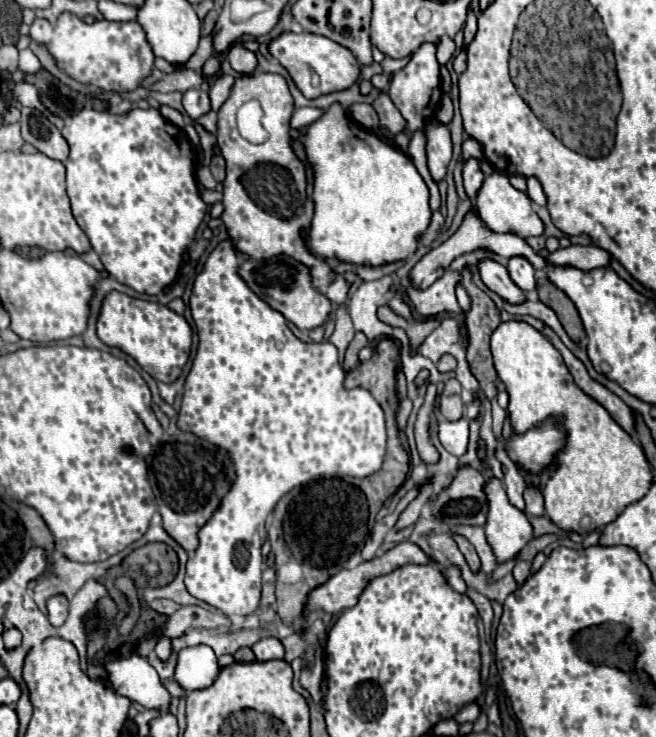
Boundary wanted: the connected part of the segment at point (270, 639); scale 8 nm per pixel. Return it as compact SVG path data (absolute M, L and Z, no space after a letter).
M264 636L260 638L254 646L252 652L256 654L256 660L266 662L266 660L274 660L274 658L282 658L284 656L284 646L278 638L274 636Z

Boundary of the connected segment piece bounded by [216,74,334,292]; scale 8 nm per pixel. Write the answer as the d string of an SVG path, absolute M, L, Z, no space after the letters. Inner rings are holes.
M250 74L238 78L230 90L228 100L218 110L218 148L226 160L226 180L223 184L224 212L222 220L228 228L236 248L256 260L268 260L272 256L286 254L300 264L308 266L312 274L312 286L326 292L334 280L332 268L318 256L314 256L300 238L300 230L310 226L314 204L306 194L306 170L290 148L290 116L294 100L286 86L286 80L278 74ZM248 100L260 100L264 108L262 126L268 132L264 144L250 144L238 134L236 110Z

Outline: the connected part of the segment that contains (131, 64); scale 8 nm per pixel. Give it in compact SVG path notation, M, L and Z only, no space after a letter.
M62 14L60 30L52 28L48 40L44 42L44 18L36 18L30 26L30 36L46 44L56 58L58 66L76 78L78 82L90 82L94 86L102 86L104 90L126 92L134 90L152 70L154 54L150 52L150 44L146 44L146 36L136 20L130 22L94 22L86 24L74 14Z

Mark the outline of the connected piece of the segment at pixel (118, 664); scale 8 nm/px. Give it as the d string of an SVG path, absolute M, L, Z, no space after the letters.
M130 654L128 658L118 658L104 664L108 682L120 696L142 704L144 708L168 710L170 694L162 686L158 672L140 654Z

